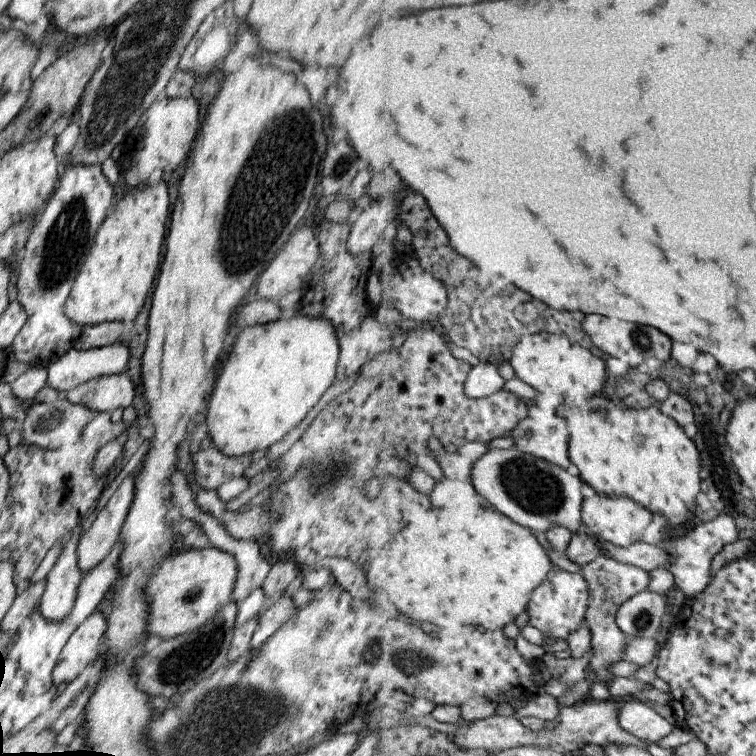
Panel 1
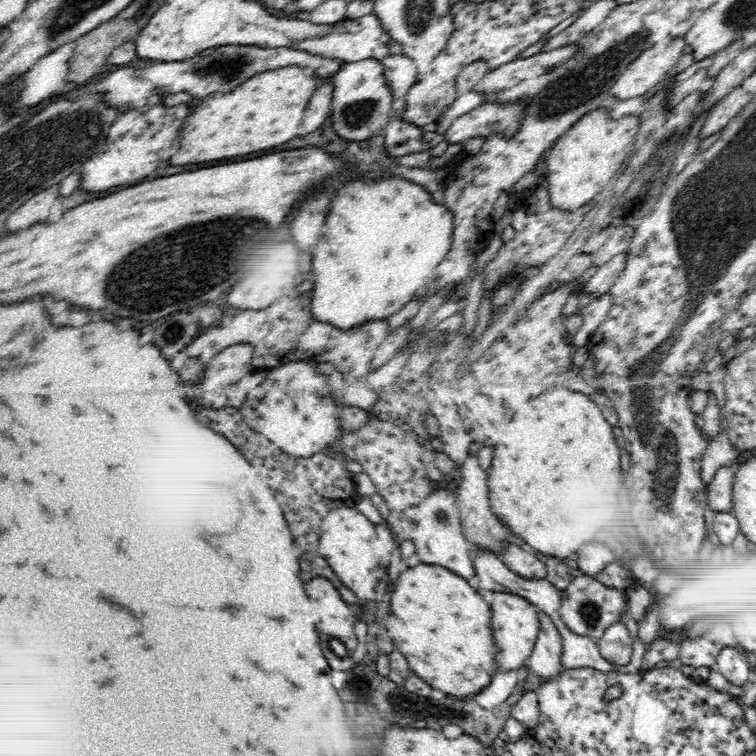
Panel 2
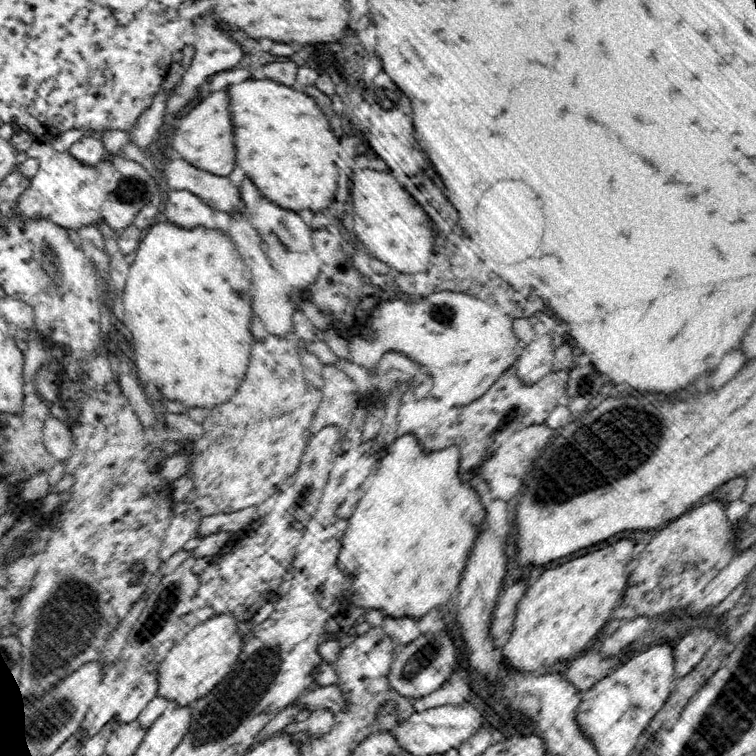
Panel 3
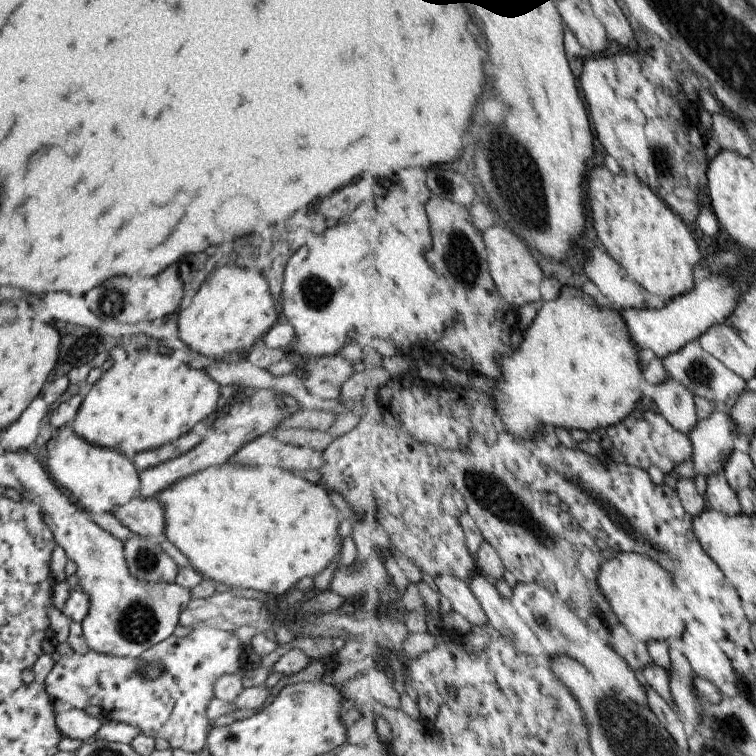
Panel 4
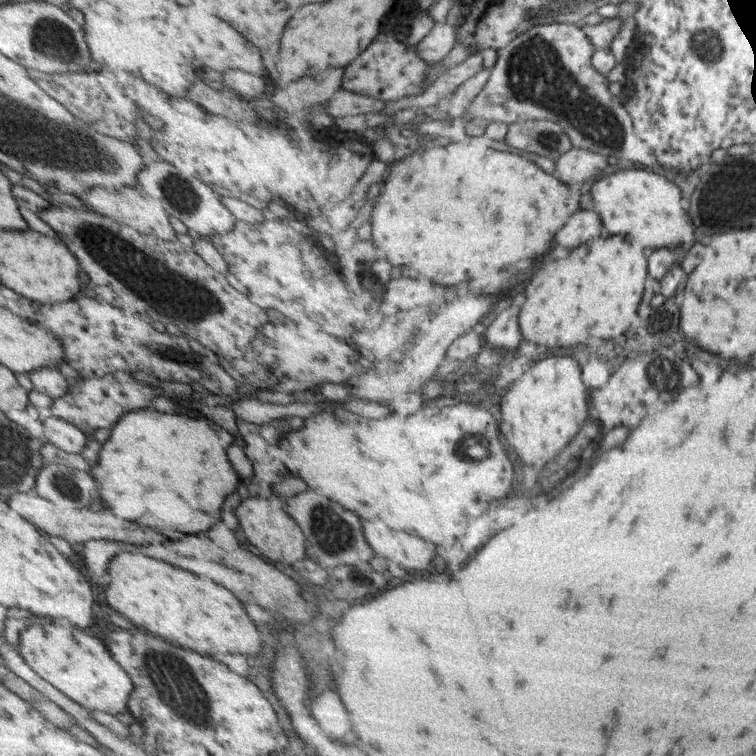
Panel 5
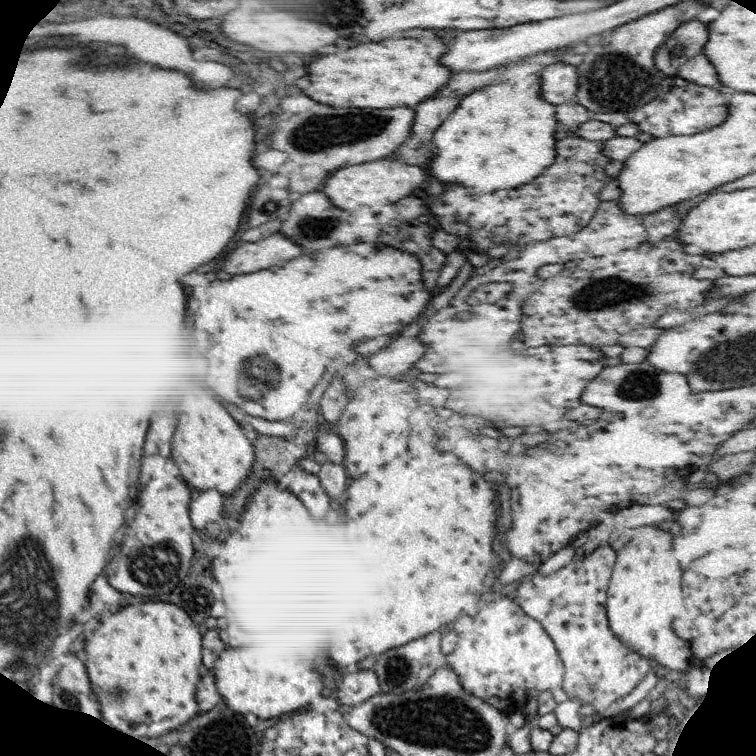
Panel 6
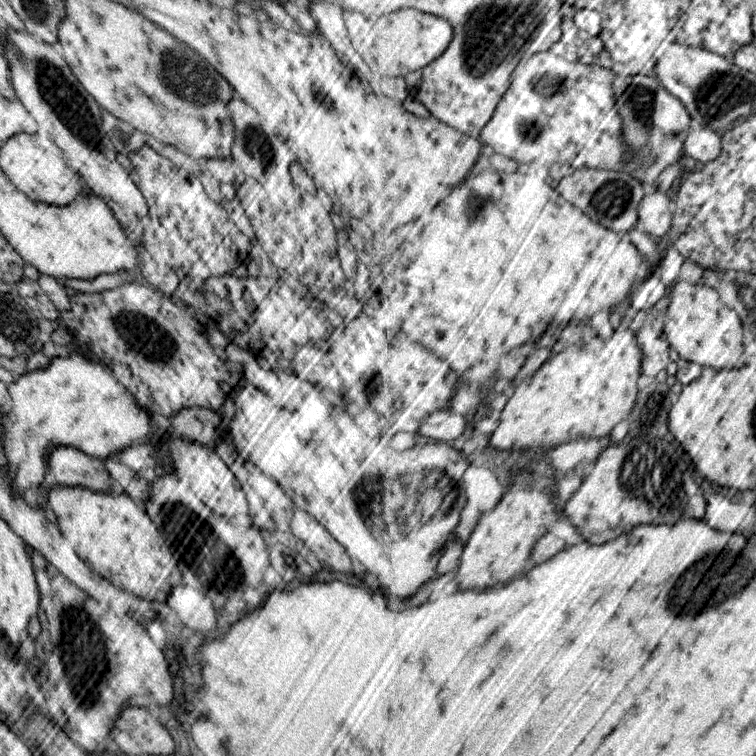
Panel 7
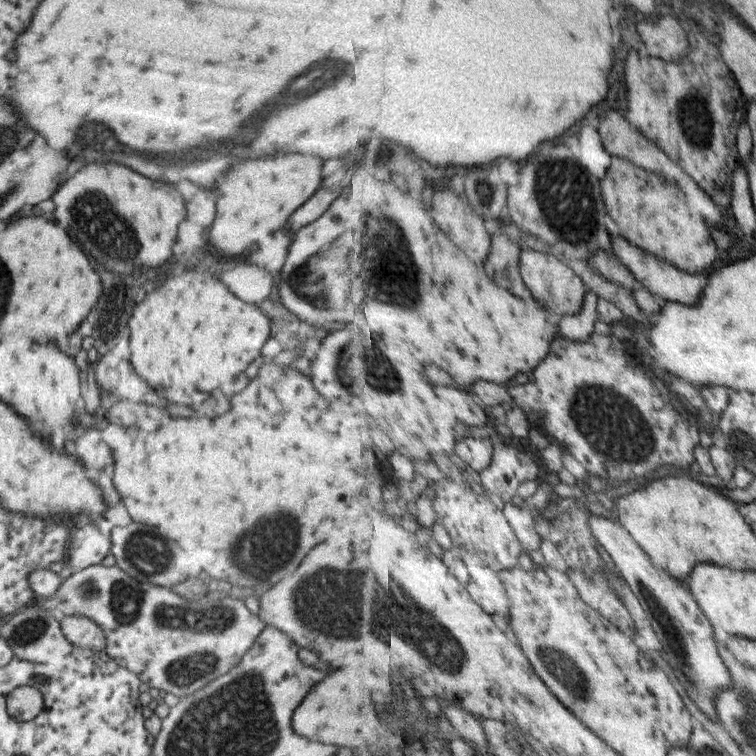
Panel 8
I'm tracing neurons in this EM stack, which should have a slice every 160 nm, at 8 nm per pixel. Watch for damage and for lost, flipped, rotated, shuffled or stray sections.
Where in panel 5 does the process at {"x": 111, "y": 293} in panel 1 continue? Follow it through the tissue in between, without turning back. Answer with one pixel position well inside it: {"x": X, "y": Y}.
{"x": 180, "y": 608}

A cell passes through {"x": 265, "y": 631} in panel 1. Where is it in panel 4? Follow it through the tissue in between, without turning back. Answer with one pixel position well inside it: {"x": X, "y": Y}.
{"x": 459, "y": 593}

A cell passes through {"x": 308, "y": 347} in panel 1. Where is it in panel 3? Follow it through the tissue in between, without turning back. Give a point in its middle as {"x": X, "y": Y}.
{"x": 410, "y": 532}

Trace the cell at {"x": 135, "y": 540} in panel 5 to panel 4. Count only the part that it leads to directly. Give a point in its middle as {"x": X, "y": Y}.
{"x": 723, "y": 341}

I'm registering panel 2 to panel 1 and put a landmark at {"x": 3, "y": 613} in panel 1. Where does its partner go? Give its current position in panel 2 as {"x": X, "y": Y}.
{"x": 606, "y": 0}

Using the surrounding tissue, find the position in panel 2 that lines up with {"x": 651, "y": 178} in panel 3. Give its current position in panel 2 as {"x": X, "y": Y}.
{"x": 68, "y": 523}

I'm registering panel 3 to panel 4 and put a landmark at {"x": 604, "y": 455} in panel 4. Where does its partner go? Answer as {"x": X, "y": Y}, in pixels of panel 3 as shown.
{"x": 340, "y": 621}

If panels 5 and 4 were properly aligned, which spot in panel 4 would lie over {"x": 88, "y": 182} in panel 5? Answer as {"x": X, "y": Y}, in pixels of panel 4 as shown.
{"x": 587, "y": 659}

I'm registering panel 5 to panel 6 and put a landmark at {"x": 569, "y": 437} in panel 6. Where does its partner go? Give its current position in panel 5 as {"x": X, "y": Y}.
{"x": 273, "y": 208}

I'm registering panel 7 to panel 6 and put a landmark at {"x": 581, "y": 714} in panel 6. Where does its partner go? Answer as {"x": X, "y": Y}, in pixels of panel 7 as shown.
{"x": 550, "y": 15}

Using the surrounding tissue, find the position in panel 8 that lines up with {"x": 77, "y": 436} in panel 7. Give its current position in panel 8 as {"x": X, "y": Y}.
{"x": 683, "y": 319}

